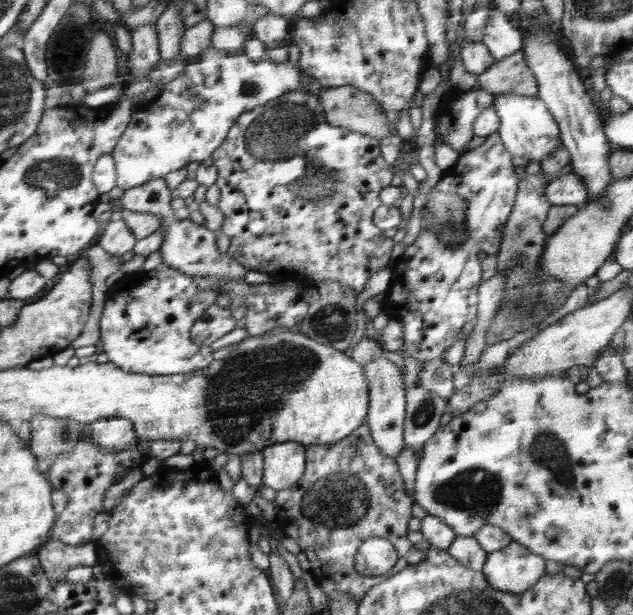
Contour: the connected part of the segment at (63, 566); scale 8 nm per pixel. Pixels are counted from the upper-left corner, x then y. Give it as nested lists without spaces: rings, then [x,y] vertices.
[[[51,539],[39,550],[38,555],[48,576],[60,582],[68,581],[68,571],[80,565],[96,566],[100,560],[99,548],[95,542],[71,545],[58,539]]]

